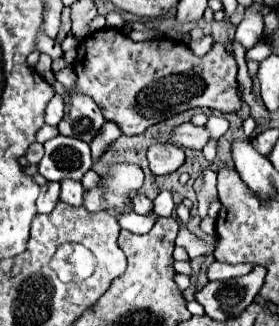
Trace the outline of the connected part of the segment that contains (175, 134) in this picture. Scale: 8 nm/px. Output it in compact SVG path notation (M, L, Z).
M182 123L178 127L174 127L172 131L172 137L170 137L170 143L178 145L178 147L184 147L184 149L196 149L196 151L202 151L204 145L208 143L208 131L206 127L196 127L192 123Z

